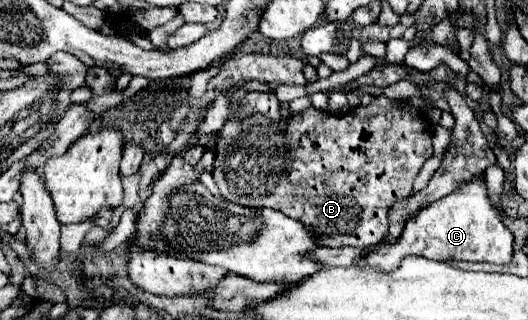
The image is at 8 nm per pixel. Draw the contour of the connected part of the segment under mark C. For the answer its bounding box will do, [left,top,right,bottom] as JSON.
[360,179,512,273]

